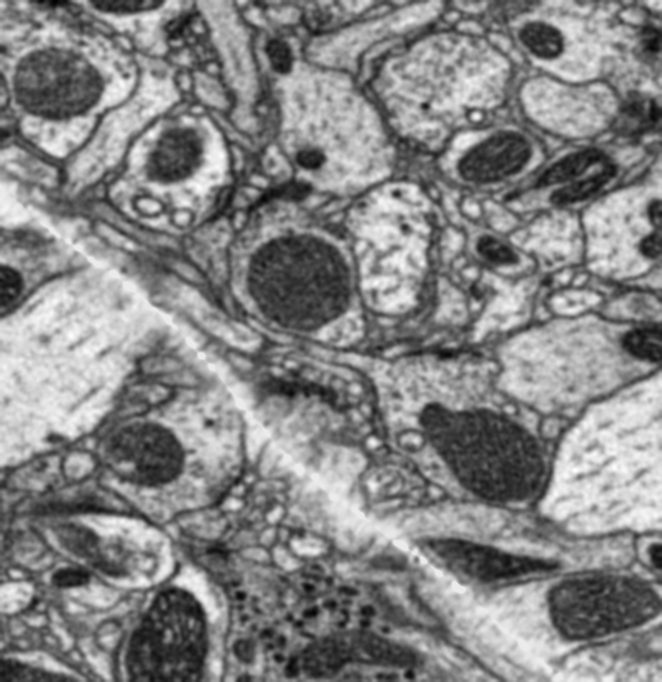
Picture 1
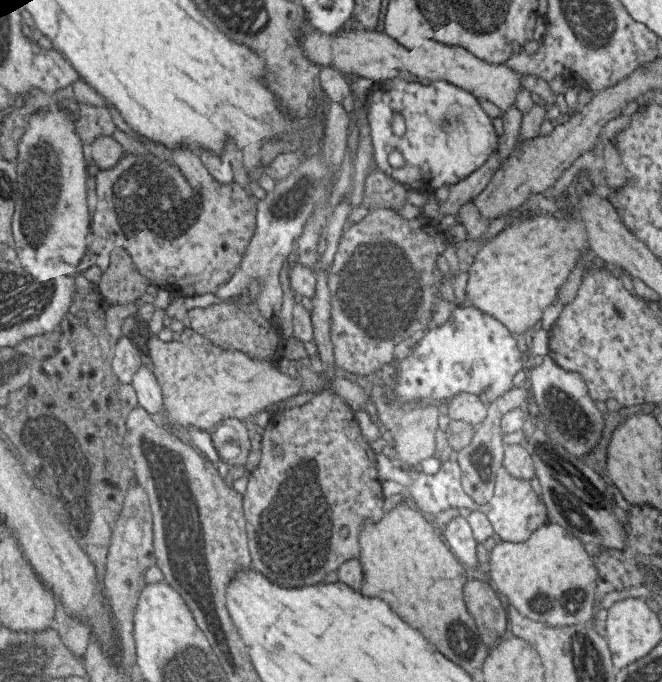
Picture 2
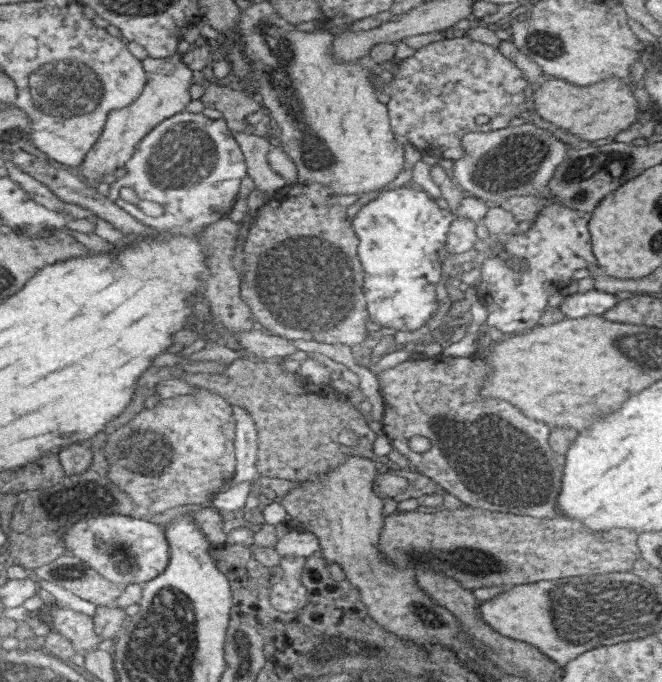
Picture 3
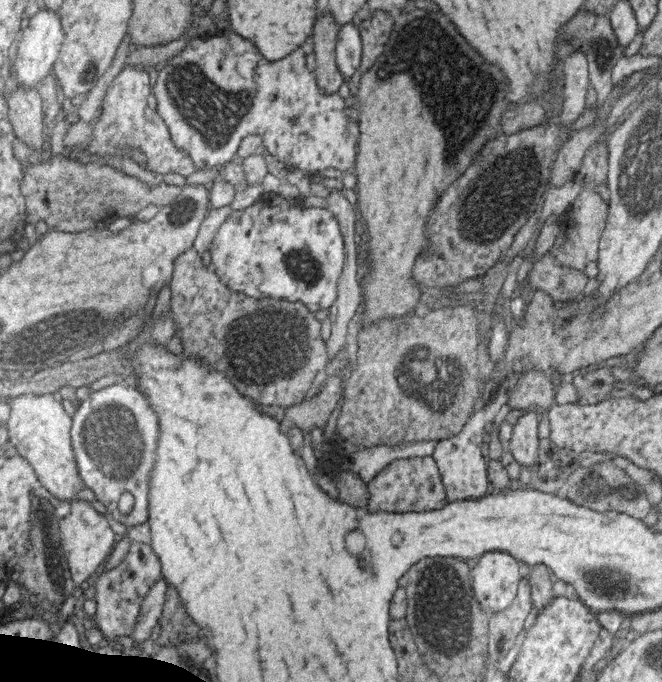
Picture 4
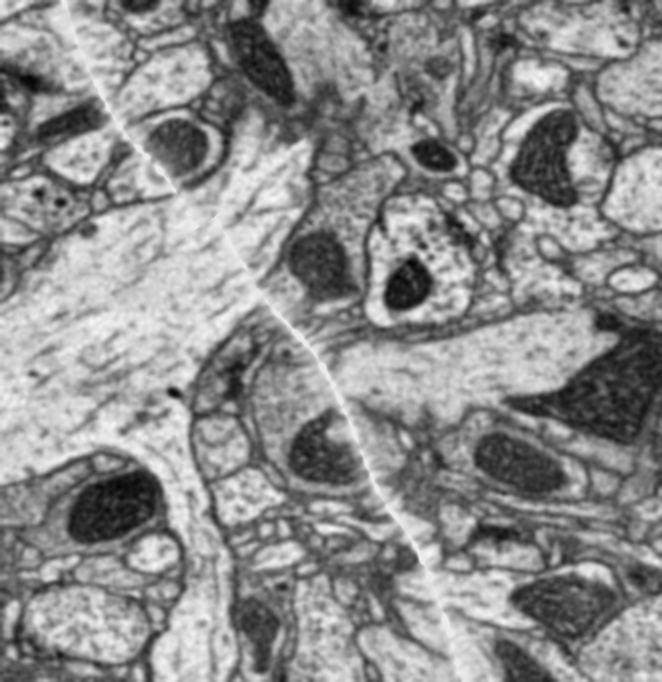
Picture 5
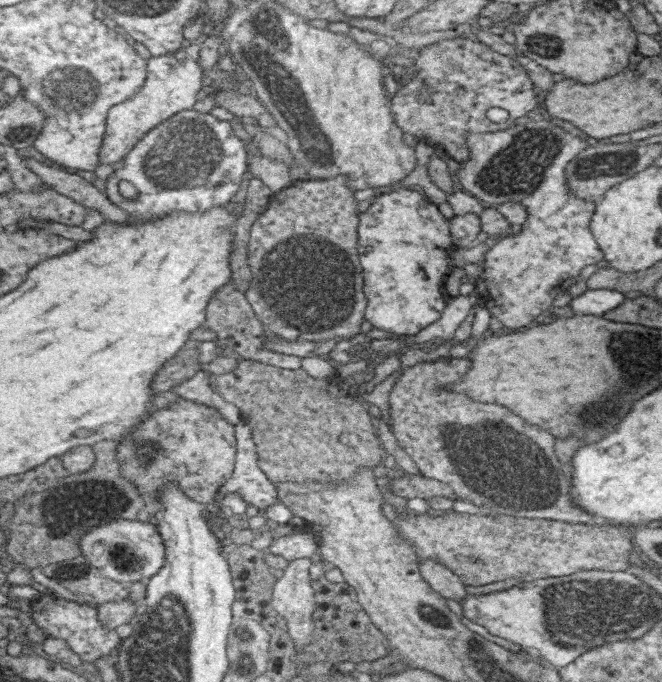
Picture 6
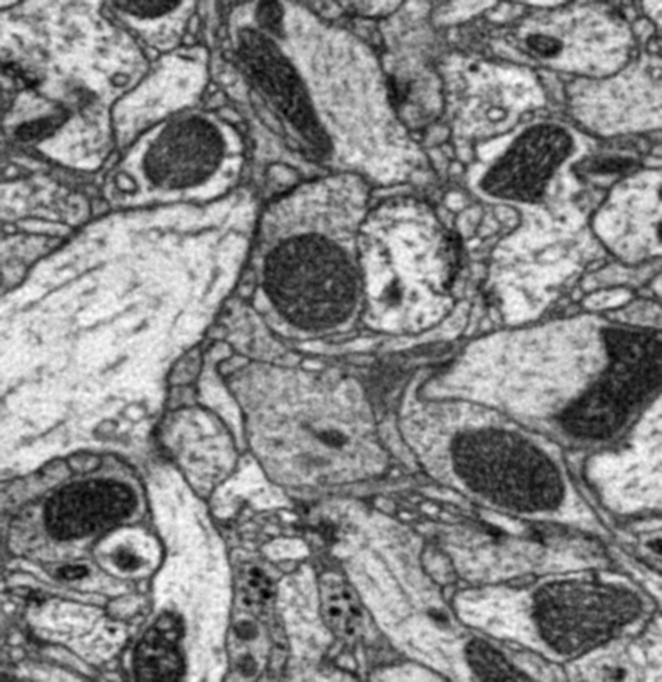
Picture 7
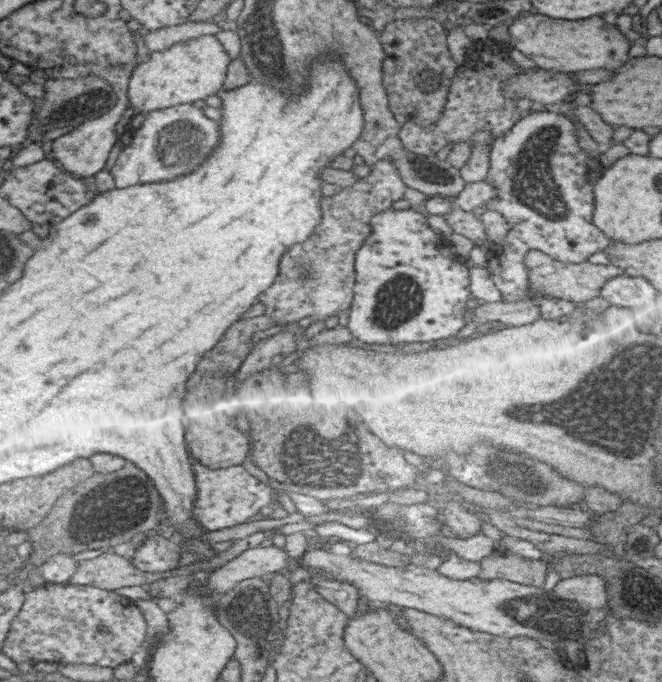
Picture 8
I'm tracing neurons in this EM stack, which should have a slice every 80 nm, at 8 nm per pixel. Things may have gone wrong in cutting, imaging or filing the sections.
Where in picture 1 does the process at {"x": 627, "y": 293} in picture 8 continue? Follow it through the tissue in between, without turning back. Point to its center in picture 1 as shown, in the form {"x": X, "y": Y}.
{"x": 565, "y": 302}

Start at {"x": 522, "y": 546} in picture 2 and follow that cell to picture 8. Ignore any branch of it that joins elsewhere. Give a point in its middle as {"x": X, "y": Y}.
{"x": 640, "y": 198}

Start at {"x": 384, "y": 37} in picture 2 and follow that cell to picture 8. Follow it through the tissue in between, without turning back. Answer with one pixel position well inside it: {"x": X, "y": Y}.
{"x": 193, "y": 70}

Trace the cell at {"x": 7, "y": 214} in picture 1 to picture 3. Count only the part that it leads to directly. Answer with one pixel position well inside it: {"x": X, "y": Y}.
{"x": 8, "y": 198}

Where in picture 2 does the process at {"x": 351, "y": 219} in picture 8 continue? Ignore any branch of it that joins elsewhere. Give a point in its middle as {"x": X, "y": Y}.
{"x": 381, "y": 283}

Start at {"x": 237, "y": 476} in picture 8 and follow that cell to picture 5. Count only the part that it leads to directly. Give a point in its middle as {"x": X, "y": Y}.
{"x": 237, "y": 500}

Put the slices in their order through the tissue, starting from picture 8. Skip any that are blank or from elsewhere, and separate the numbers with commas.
8, 5, 4, 7, 6, 3, 1, 2

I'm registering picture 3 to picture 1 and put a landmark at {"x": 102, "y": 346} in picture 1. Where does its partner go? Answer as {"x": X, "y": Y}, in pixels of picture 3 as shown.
{"x": 97, "y": 342}

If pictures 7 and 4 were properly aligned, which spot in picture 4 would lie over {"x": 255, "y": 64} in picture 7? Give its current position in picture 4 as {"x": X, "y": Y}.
{"x": 44, "y": 354}

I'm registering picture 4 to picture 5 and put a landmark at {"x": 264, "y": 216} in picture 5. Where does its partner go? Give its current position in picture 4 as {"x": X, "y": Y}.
{"x": 204, "y": 388}

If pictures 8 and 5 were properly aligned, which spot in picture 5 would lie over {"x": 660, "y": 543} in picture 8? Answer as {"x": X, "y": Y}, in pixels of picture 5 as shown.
{"x": 661, "y": 532}

